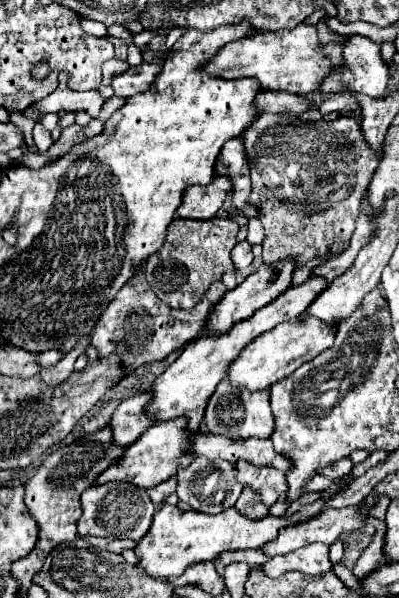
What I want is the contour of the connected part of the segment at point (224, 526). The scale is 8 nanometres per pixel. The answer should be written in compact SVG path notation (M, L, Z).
M339 482L339 484L331 484L329 488L325 488L321 492L321 498L313 504L303 506L299 512L295 512L289 518L279 518L279 516L267 516L261 520L251 520L251 518L243 518L243 514L239 514L235 508L225 510L221 514L201 514L195 510L189 512L181 512L177 506L169 506L165 504L153 518L153 524L149 528L149 532L139 540L139 544L135 546L135 554L141 558L139 568L143 568L149 576L163 576L163 578L171 578L171 576L179 576L183 574L183 570L191 564L197 562L209 562L215 560L221 552L225 550L245 550L245 548L261 548L263 544L271 542L277 538L277 532L285 526L293 526L305 520L315 518L323 506L335 496L339 494L339 490L345 490L349 486L349 482Z

